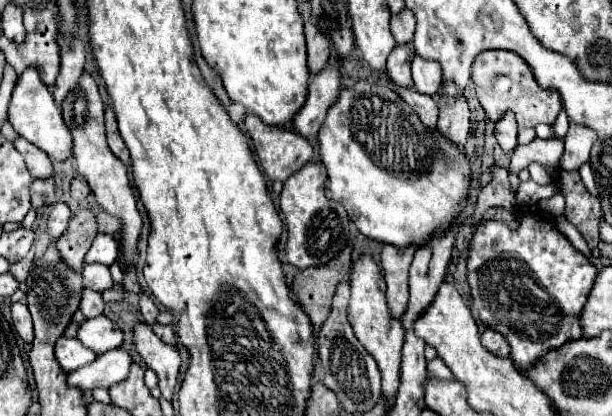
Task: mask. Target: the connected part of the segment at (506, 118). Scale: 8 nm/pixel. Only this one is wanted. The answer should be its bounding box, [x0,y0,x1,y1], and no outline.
[495,111,517,151]

